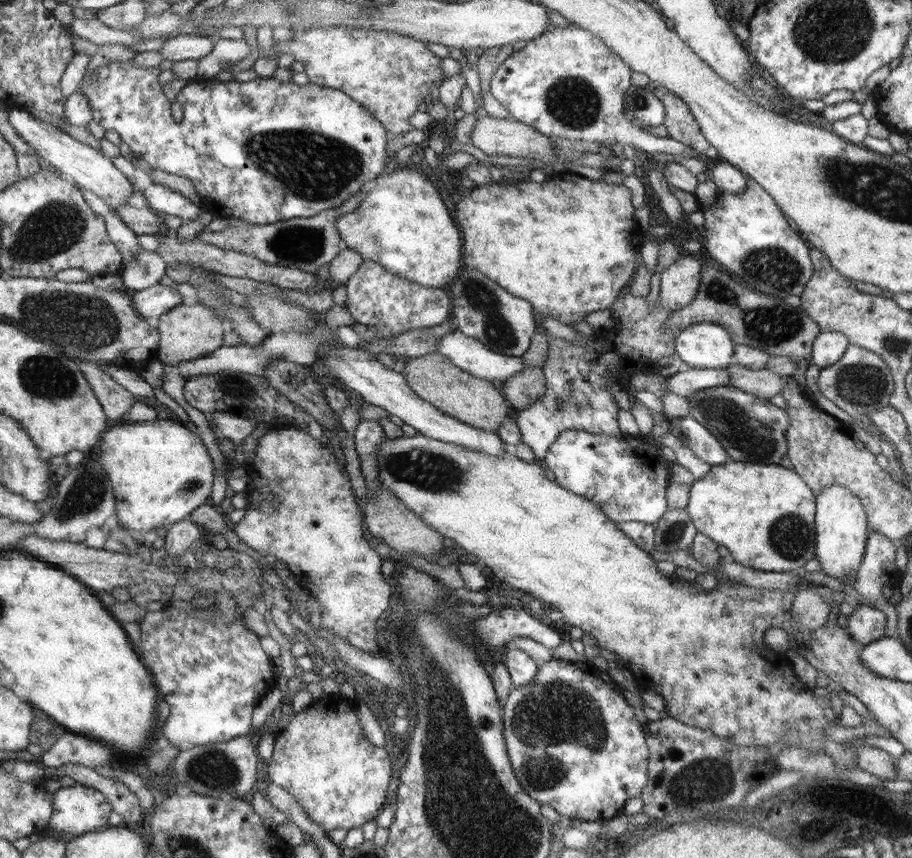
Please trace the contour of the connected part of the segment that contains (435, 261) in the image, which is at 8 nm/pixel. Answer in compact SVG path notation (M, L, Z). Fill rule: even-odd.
M393 166L385 177L378 176L364 191L364 197L356 211L339 216L335 222L343 247L355 250L365 261L374 261L402 278L410 279L430 288L448 288L457 280L460 272L461 230L450 218L438 190L422 174L405 167Z

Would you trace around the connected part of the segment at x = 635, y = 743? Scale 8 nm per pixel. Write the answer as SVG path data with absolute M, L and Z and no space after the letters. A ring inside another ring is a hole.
M550 659L543 663L538 670L537 676L533 682L529 682L526 686L513 688L507 699L502 704L504 711L504 737L508 747L509 759L513 765L513 770L516 772L517 779L530 795L538 802L552 806L560 815L569 817L571 820L586 820L590 822L608 822L612 818L618 817L624 812L624 805L628 798L633 796L641 796L642 789L649 782L649 772L646 772L646 766L649 766L648 747L646 743L649 738L648 734L644 734L646 729L642 726L642 722L638 722L638 718L632 712L632 706L626 702L626 698L622 696L622 690L610 680L606 682L604 678L598 678L594 668L590 670L582 670L578 668L578 664L570 664L570 661L561 661L560 659Z

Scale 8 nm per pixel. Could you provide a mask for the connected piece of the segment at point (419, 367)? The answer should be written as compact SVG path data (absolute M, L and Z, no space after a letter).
M434 352L425 356L408 359L400 363L399 371L418 396L460 422L484 430L497 431L508 416L508 402L492 382L474 377L462 371L442 353Z

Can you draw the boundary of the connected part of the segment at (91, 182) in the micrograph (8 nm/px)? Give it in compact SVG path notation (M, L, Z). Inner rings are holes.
M22 108L9 110L9 122L18 136L27 142L41 158L54 166L62 175L70 178L76 185L87 188L90 192L101 196L111 208L128 205L135 199L135 196L132 195L130 180L126 180L126 176L108 160L108 157L104 158L98 150L74 140L72 136L54 128L46 121L41 121L30 111Z

